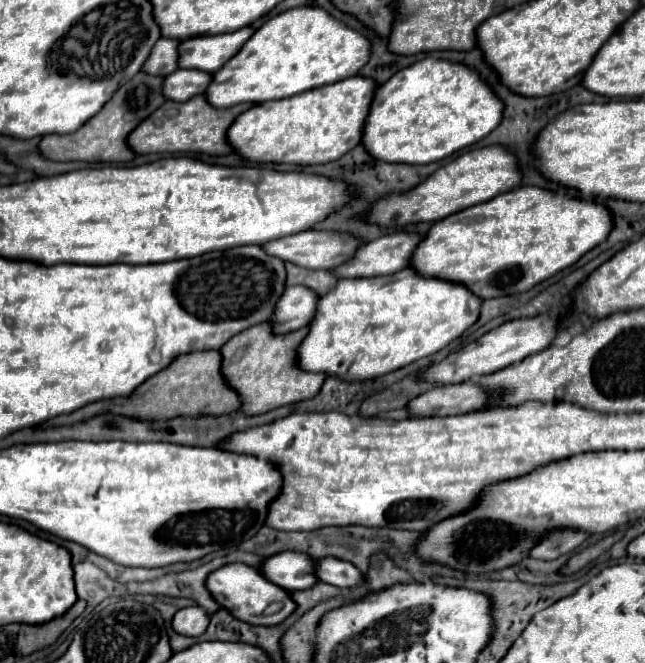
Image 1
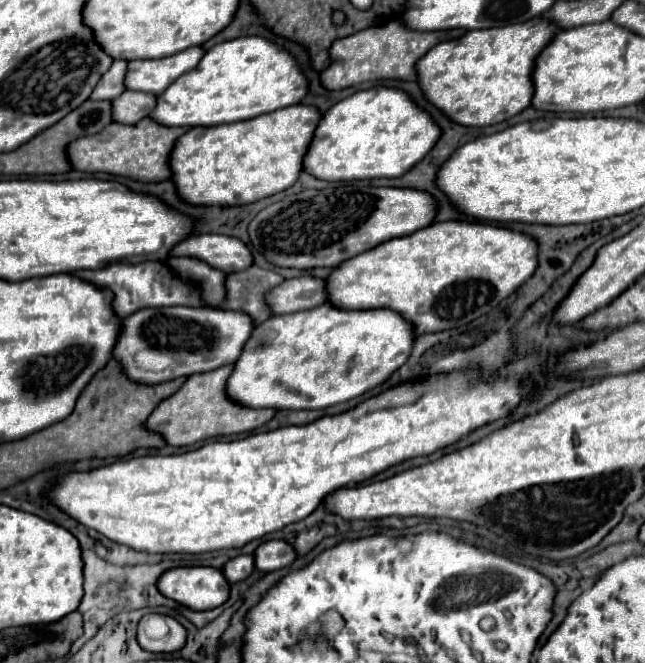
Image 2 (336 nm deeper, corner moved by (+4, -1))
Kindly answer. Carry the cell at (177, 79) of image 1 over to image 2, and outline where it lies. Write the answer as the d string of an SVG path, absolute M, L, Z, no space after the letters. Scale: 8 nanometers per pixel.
M125 91L121 97L113 99L113 117L119 123L133 125L145 119L157 105L157 95L143 91Z

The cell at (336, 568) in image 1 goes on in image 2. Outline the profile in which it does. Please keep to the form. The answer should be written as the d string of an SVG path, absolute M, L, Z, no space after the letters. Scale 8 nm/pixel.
M265 541L255 551L255 567L263 573L289 567L297 559L297 551L285 541Z

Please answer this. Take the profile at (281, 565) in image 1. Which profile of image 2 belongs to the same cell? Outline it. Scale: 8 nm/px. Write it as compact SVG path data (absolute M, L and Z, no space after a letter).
M239 555L239 557L231 559L231 561L227 561L225 567L223 567L223 573L225 573L225 577L227 577L229 583L243 581L243 579L247 579L253 571L255 571L253 555Z

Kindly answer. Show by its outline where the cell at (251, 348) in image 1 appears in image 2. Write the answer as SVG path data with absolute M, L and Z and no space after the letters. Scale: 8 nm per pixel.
M227 365L227 367L215 369L215 371L191 375L175 395L171 395L169 399L159 403L159 407L151 413L151 417L147 419L145 425L151 431L161 433L167 439L167 443L175 445L175 447L193 445L193 443L209 439L209 437L245 433L245 431L253 431L253 429L265 425L275 415L275 409L245 407L227 395L227 379L233 373L233 367L235 365Z

